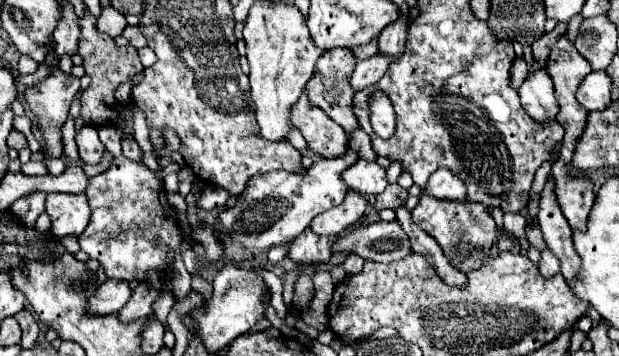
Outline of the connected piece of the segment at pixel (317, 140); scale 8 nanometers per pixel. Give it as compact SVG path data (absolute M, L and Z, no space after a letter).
M306 90L296 100L296 104L290 108L290 122L302 132L308 146L320 154L320 156L340 156L340 152L346 150L348 134L344 128L338 128L326 112L322 112L318 106L314 106Z

